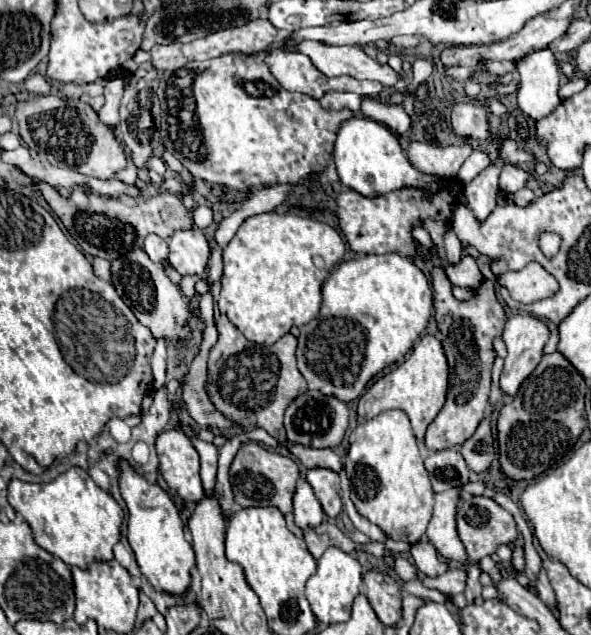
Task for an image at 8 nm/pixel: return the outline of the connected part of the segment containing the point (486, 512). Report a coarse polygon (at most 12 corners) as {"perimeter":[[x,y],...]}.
{"perimeter":[[474,496],[458,508],[471,565],[518,540],[510,512]]}

